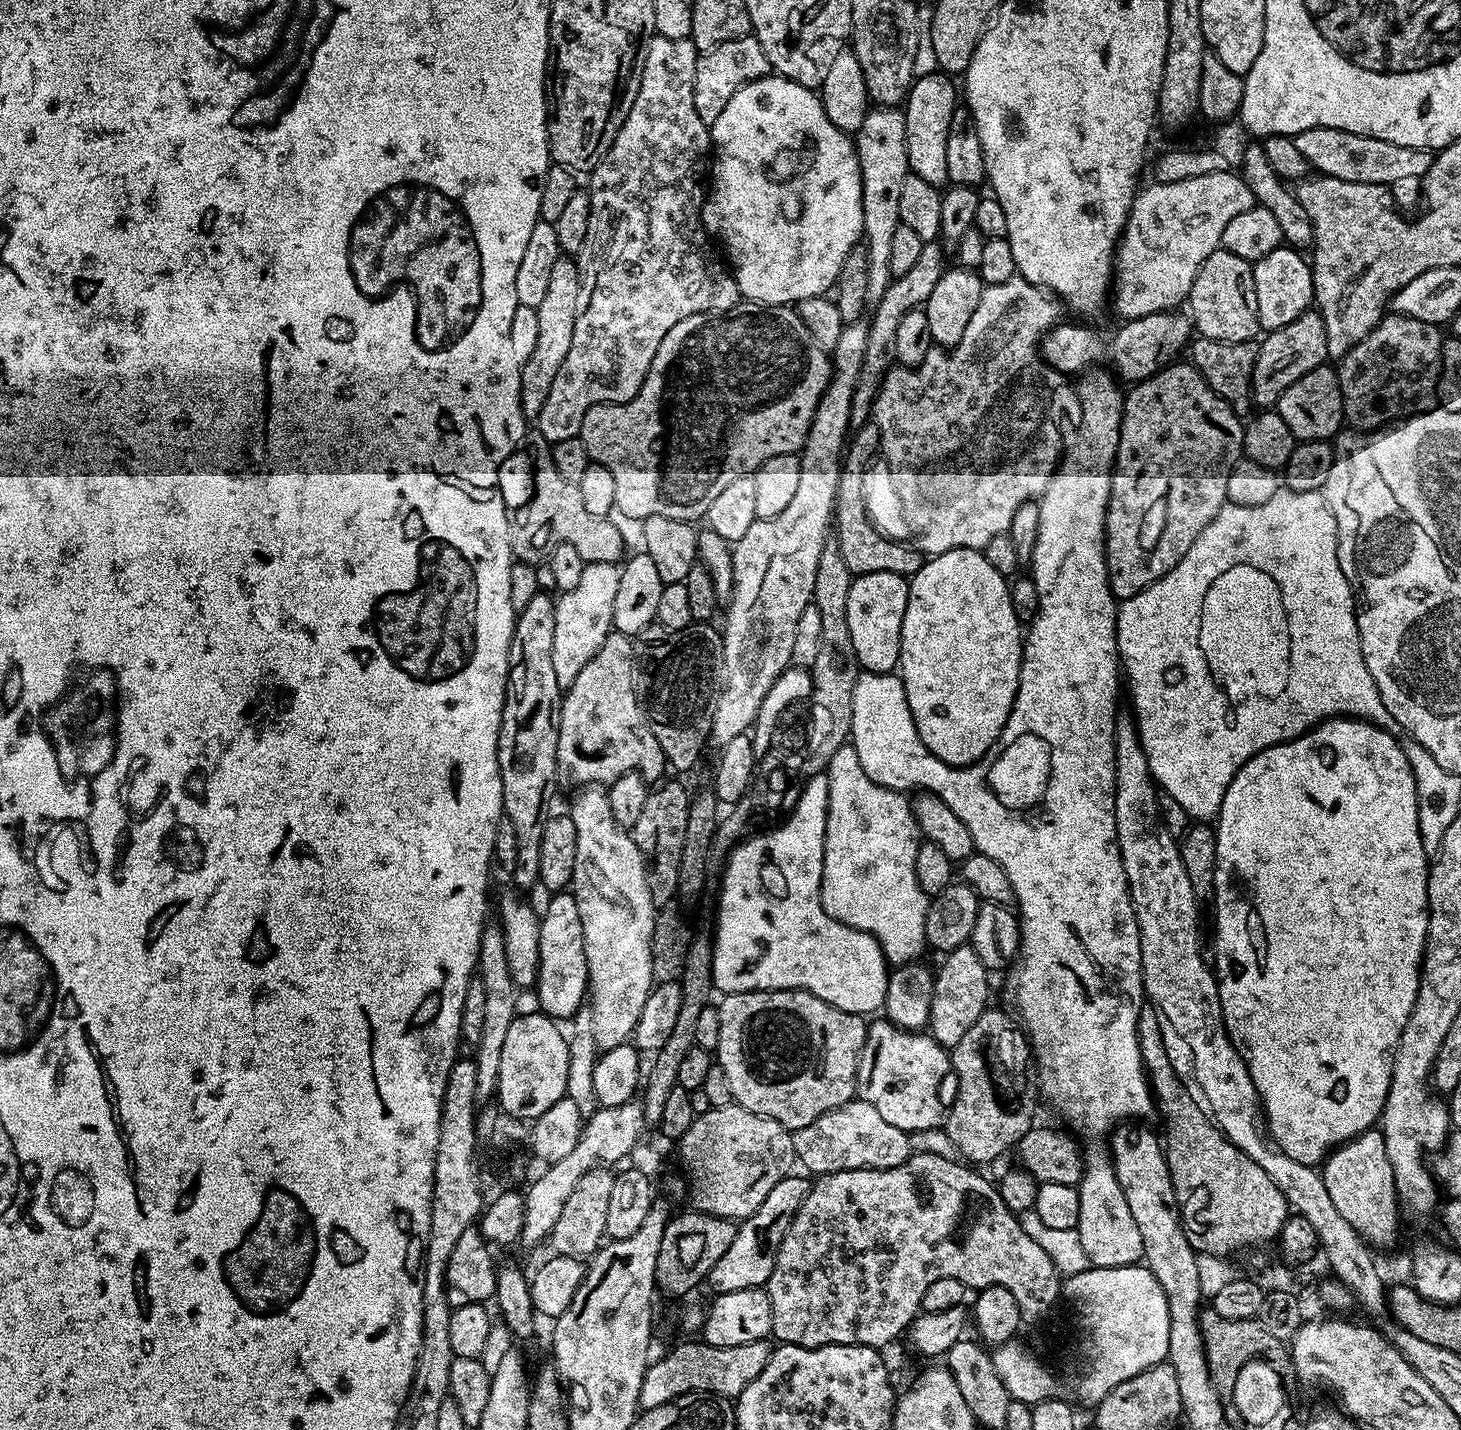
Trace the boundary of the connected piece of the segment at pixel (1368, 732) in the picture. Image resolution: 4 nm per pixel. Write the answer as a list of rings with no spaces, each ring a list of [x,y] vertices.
[[[1325,718],[1321,724],[1311,728],[1308,732],[1303,732],[1298,738],[1287,740],[1281,744],[1270,746],[1262,750],[1257,756],[1252,756],[1238,770],[1238,774],[1230,782],[1226,790],[1226,798],[1222,798],[1220,814],[1214,824],[1216,834],[1216,873],[1214,874],[1214,890],[1216,898],[1216,964],[1214,960],[1214,975],[1218,994],[1220,995],[1220,1005],[1222,1006],[1222,1018],[1228,1031],[1230,1042],[1238,1050],[1238,1054],[1244,1059],[1244,1065],[1248,1068],[1250,1078],[1254,1082],[1256,1092],[1260,1096],[1260,1106],[1262,1115],[1266,1121],[1266,1131],[1272,1143],[1278,1145],[1283,1152],[1290,1154],[1294,1162],[1303,1164],[1319,1165],[1327,1157],[1333,1148],[1352,1140],[1355,1136],[1361,1136],[1373,1127],[1381,1119],[1384,1111],[1384,1103],[1388,1097],[1388,1087],[1392,1081],[1392,1055],[1396,1052],[1396,1047],[1400,1041],[1402,1030],[1414,1010],[1416,995],[1420,989],[1420,970],[1424,958],[1424,943],[1428,937],[1428,869],[1430,858],[1426,850],[1422,850],[1422,834],[1418,830],[1418,794],[1416,793],[1416,783],[1410,762],[1404,753],[1404,744],[1396,741],[1397,737],[1377,724],[1370,724],[1366,720],[1355,718]]]

